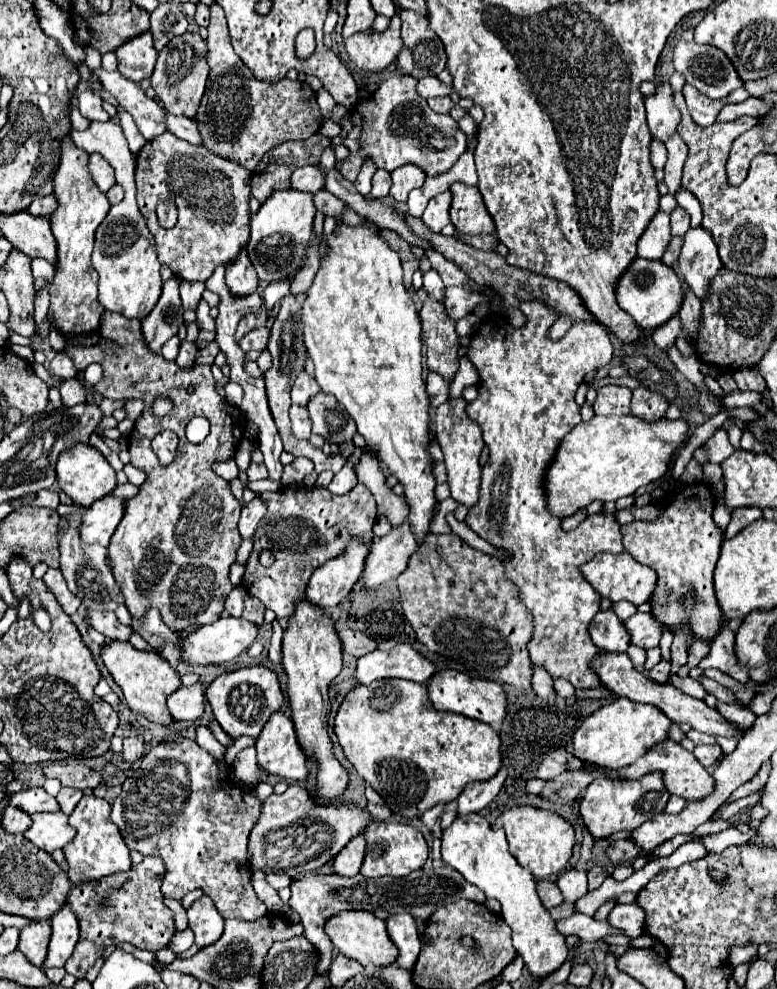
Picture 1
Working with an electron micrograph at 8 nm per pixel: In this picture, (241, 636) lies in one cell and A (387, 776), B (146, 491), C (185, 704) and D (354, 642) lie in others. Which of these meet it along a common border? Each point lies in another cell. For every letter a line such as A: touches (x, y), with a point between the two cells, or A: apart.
A: apart
B: touches (209, 623)
C: apart
D: apart

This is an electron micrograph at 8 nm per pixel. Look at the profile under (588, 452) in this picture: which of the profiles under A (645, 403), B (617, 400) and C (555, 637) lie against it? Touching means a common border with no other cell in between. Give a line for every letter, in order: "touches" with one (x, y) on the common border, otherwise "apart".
A: touches (645, 421)
B: touches (612, 415)
C: touches (545, 471)

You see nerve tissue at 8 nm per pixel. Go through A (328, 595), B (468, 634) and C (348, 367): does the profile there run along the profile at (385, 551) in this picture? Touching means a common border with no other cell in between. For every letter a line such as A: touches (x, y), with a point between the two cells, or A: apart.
A: touches (365, 560)
B: touches (408, 562)
C: touches (412, 532)

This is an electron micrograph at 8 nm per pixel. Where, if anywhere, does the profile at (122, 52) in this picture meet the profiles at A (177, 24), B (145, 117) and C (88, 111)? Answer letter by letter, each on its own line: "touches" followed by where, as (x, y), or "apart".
A: touches (152, 41)
B: touches (127, 77)
C: apart

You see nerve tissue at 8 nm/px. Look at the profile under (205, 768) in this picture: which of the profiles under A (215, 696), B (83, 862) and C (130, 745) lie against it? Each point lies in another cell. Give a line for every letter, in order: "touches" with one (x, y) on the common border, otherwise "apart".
A: apart
B: touches (118, 829)
C: touches (141, 757)

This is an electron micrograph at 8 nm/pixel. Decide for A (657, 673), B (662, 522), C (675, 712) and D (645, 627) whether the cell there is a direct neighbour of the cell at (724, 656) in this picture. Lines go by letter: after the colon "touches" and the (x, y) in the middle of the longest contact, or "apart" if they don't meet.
A: apart
B: touches (718, 632)
C: apart
D: apart

